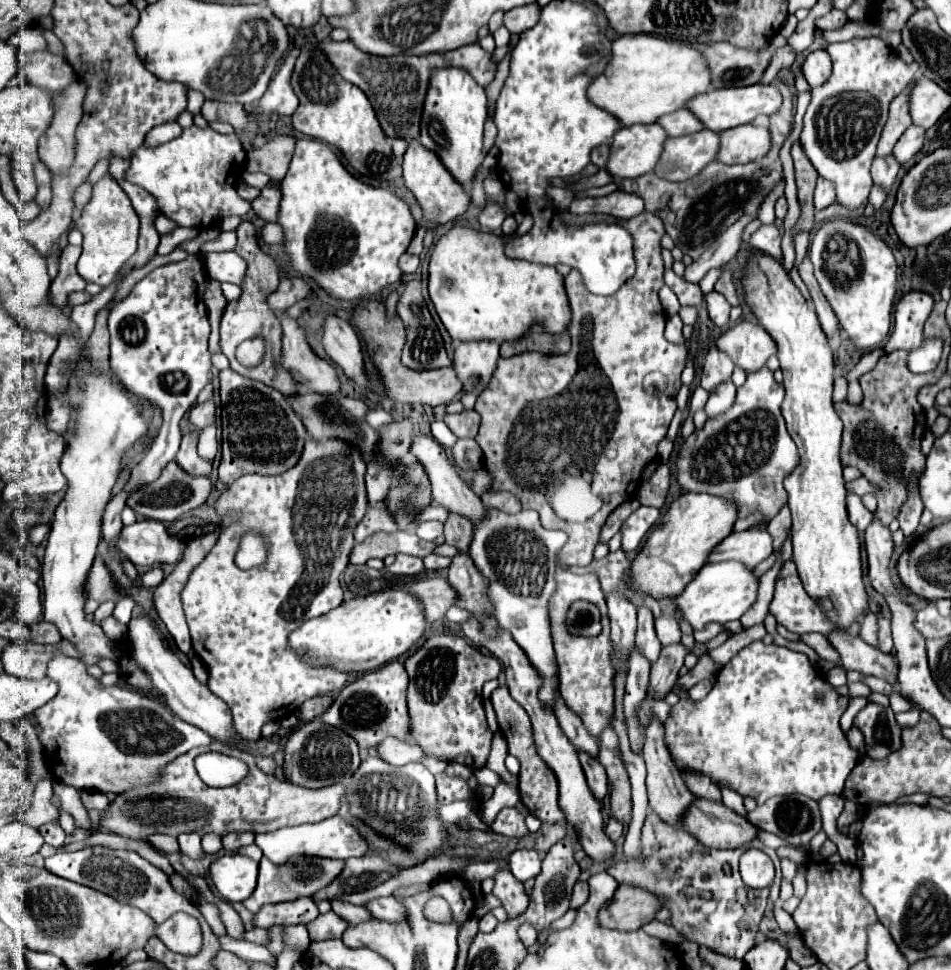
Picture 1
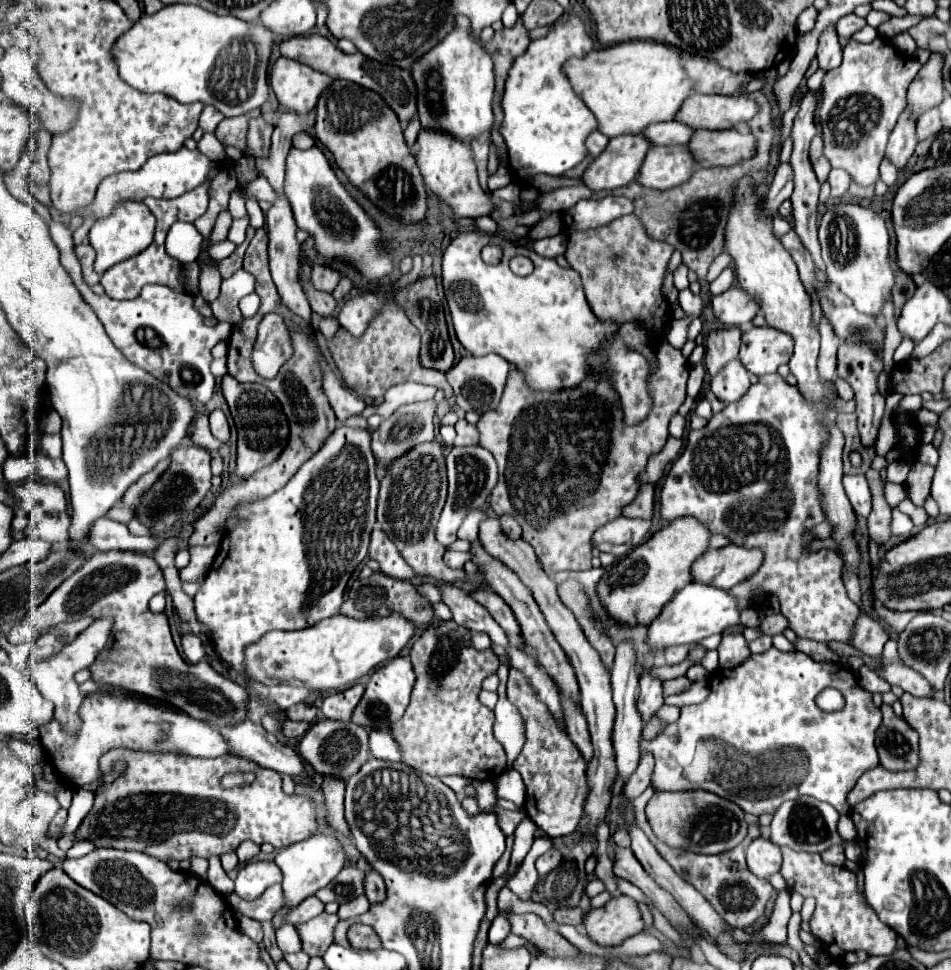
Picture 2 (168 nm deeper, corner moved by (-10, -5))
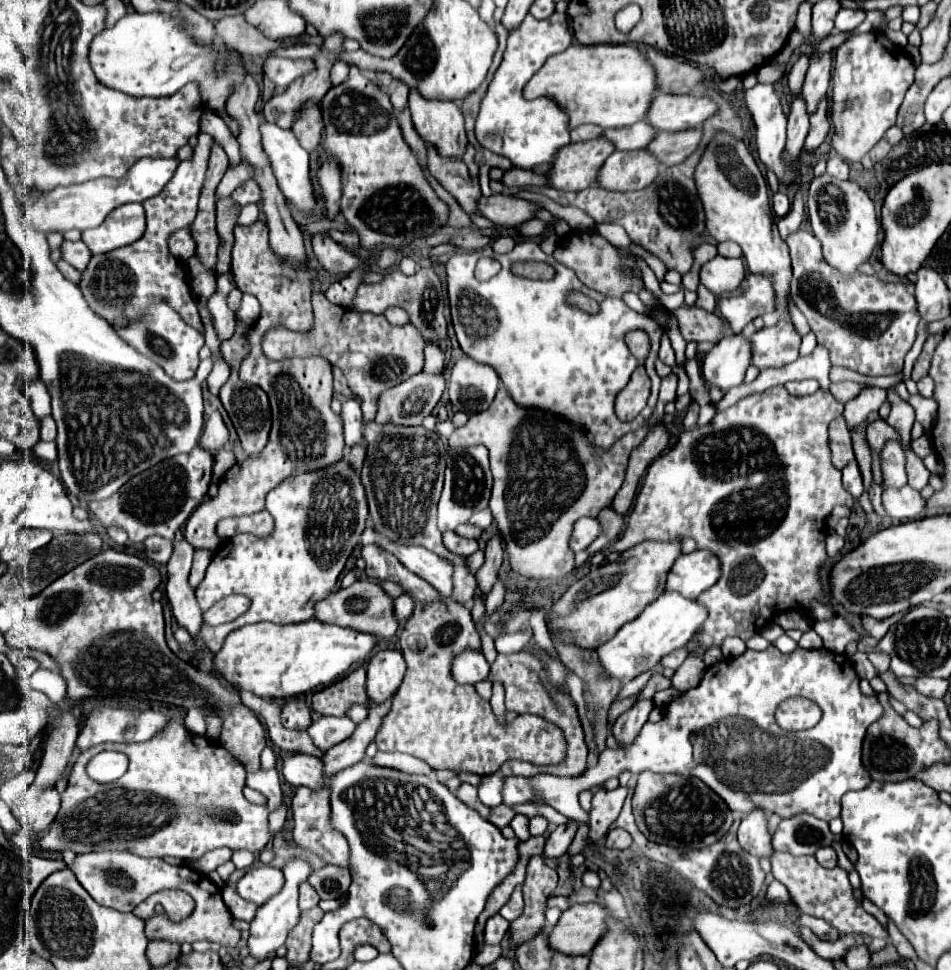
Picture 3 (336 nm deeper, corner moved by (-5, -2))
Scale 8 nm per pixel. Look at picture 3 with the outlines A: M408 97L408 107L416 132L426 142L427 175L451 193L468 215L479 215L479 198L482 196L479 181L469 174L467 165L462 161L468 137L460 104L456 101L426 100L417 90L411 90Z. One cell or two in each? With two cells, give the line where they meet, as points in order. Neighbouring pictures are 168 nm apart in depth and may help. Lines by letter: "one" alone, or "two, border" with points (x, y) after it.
A: two, border (426, 144), (429, 143), (441, 155), (448, 158), (461, 158)

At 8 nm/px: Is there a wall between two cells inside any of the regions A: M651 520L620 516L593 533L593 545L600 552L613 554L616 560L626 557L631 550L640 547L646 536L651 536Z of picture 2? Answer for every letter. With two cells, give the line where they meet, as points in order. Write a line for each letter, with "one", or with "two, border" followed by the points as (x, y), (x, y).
A: one

